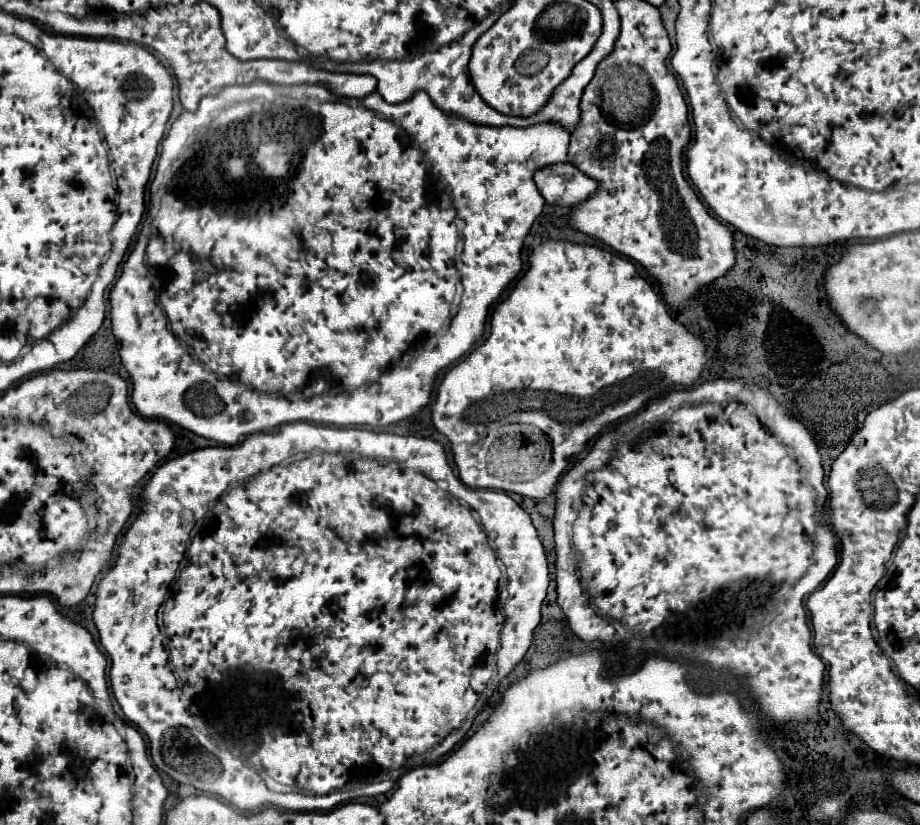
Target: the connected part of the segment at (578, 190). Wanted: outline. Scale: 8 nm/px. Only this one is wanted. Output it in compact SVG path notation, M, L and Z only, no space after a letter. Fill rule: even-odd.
M556 163L550 167L542 167L534 173L534 183L546 203L572 207L588 199L598 185L594 179L584 175L570 163Z

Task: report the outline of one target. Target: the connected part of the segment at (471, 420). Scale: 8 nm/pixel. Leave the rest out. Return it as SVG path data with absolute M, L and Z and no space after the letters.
M544 241L536 245L530 253L528 273L516 283L508 299L496 305L490 319L490 337L484 341L484 345L478 345L464 361L454 365L442 379L438 387L438 397L432 403L432 423L442 435L450 439L460 479L466 485L518 493L530 499L542 499L554 493L560 475L574 463L574 459L580 459L584 455L586 443L592 443L604 429L612 427L614 423L638 413L648 403L648 399L662 397L672 387L690 387L700 377L706 361L708 357L704 341L692 335L682 323L674 321L662 297L656 295L648 279L638 275L632 261L592 245L578 245L570 241Z

